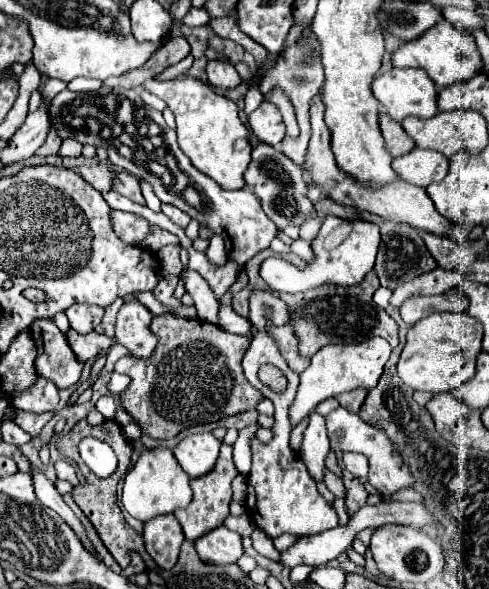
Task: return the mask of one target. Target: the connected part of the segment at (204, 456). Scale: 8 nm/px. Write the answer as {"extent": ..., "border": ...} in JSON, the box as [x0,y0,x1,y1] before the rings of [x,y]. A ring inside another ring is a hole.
{"extent":[172,432,222,478],"border":[[[200,432],[186,436],[172,452],[178,464],[186,470],[186,474],[190,478],[198,478],[214,468],[220,444],[222,442],[214,434]]]}

